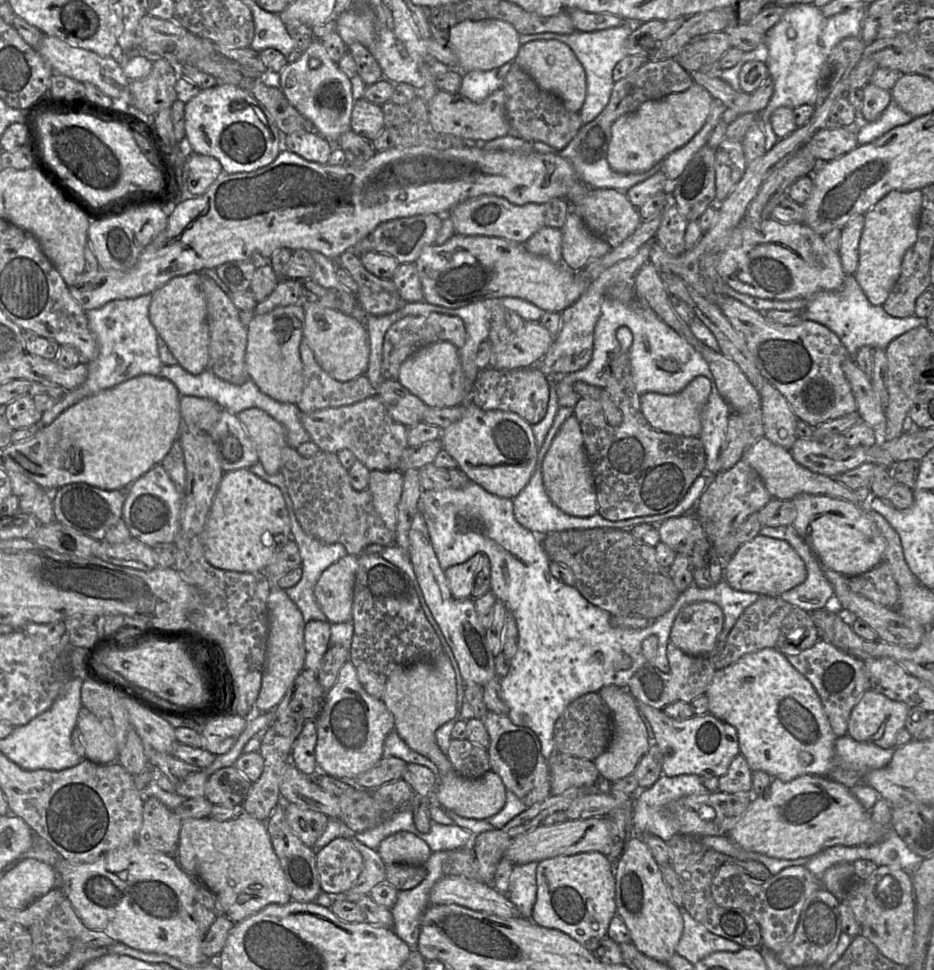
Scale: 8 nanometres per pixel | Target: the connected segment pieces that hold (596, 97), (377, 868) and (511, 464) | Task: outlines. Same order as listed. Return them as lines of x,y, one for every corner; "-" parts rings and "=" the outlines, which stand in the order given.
624,22
618,27
598,30
593,32
582,32
575,30
571,34
563,35
551,32
519,35
519,44
524,45
535,40
558,40
563,42
573,51
578,61
581,63
586,75
586,98
580,110
580,117
583,124
593,121
607,106
614,81
612,71
615,65
626,55
625,41
635,29
634,22
=
346,834
342,838
349,838
352,843
354,844
355,848
361,853
363,857
364,867
362,872
360,873
358,879
356,880
355,884
351,887
350,890
348,890
342,897
346,898
347,900
356,902
361,896
363,895
369,895
370,891
377,886
378,884
381,884
385,881
386,876
386,864
381,859
379,853
377,850
370,849
369,847
363,845
361,842
359,842
354,834
=
468,401
462,418
441,432
440,441
470,481
493,495
513,500
528,484
536,467
539,448
531,426
513,412
484,411

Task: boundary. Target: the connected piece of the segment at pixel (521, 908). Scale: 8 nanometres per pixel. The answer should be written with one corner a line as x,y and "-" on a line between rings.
538,862
516,864
513,867
508,898
517,908
522,917
531,919
537,896

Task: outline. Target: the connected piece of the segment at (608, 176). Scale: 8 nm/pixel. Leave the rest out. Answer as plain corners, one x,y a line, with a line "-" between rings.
576,135
562,150
556,150
544,142
533,142
532,149
536,152
547,154
554,153
569,160
578,176
592,189
613,189
626,192
632,186
640,183
661,170
662,161
656,163
649,170
640,173
621,173
611,169
606,157
588,163
584,161
578,150
578,136

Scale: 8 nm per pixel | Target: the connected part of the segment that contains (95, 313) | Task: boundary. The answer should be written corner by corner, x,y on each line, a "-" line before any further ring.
151,295
112,300
101,308
87,311
88,324
98,344
97,357
85,362
88,376
83,384
67,391
64,398
43,413
40,429
50,425
65,410
85,397
119,385
131,378
149,374
160,376
163,366
158,351
158,333
149,319

